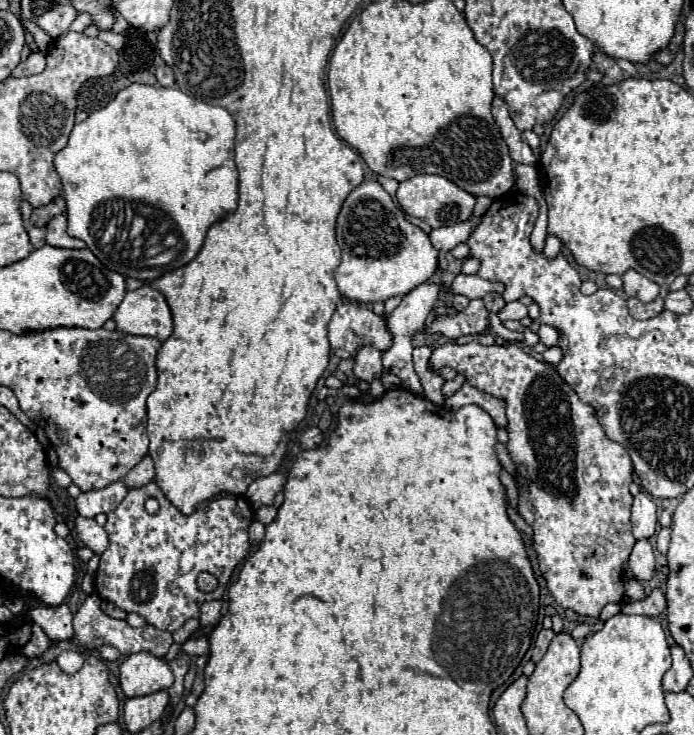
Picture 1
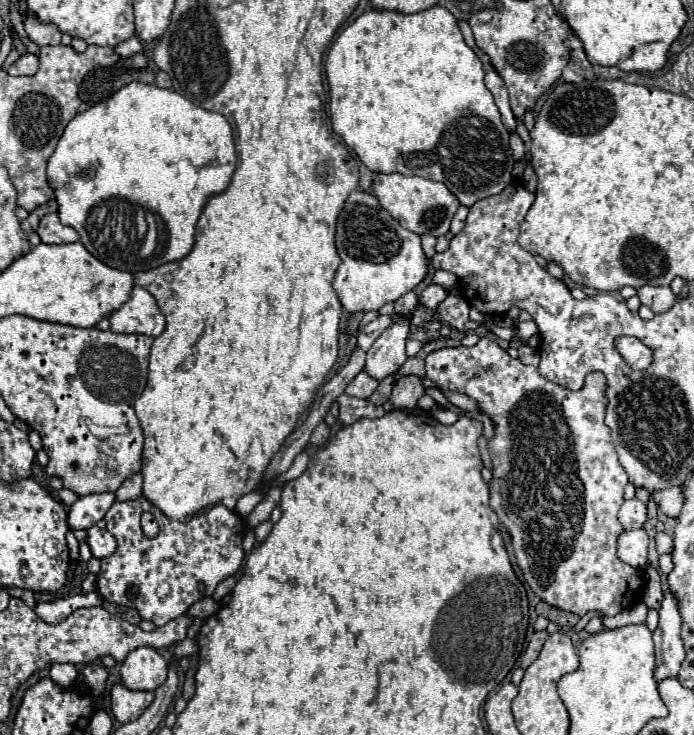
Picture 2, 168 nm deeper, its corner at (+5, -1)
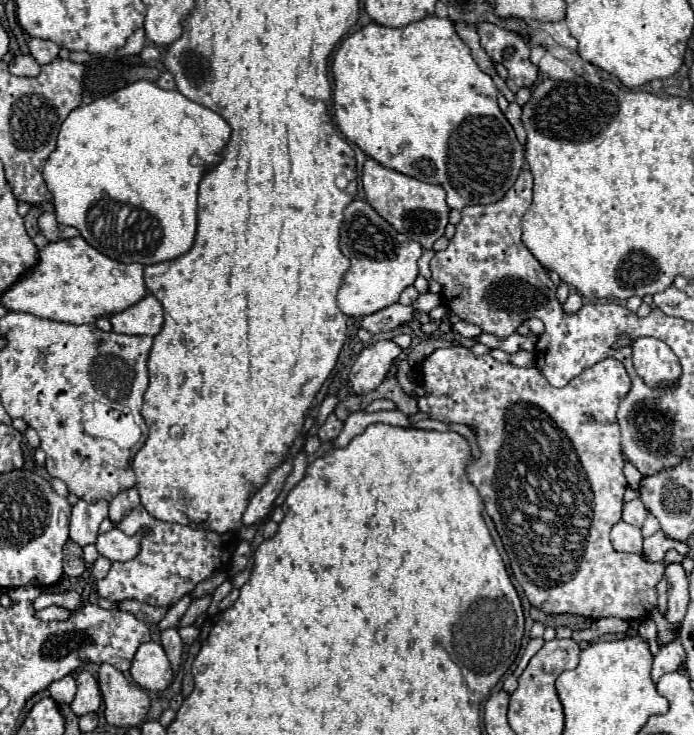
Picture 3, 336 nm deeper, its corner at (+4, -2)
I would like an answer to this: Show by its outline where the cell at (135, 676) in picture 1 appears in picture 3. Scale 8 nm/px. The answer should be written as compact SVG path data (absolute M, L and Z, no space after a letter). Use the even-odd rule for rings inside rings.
M145 642L139 646L129 672L131 678L149 692L161 692L171 684L171 666L165 650L157 642Z

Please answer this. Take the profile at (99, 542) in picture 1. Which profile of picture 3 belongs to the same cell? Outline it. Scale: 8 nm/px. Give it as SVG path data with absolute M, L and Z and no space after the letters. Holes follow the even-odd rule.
M113 528L105 534L97 536L97 552L105 558L109 558L111 562L127 562L131 558L137 556L139 552L139 538L137 536L127 536L121 530Z

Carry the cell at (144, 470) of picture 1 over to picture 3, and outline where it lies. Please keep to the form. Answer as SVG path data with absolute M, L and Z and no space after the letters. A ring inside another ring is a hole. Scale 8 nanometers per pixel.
M129 488L129 490L119 492L111 500L111 504L109 504L109 518L111 518L111 522L119 522L137 504L139 504L139 492L137 492L137 488Z

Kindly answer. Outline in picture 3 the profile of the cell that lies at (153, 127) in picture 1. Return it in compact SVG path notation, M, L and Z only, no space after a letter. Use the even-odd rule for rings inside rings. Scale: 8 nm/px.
M137 80L137 82L117 90L115 94L99 98L99 100L87 104L87 106L79 106L61 124L59 138L57 138L57 148L49 156L49 160L47 160L45 168L43 168L43 178L47 182L49 192L53 194L53 206L55 206L57 222L63 224L63 226L77 228L79 234L85 238L85 242L89 242L95 250L99 250L101 254L105 254L105 256L109 256L109 258L113 258L117 262L125 262L125 264L139 262L143 266L149 266L149 264L157 264L157 262L179 258L185 252L189 252L189 248L193 246L193 240L195 240L199 182L207 174L209 168L213 168L215 164L219 164L223 160L223 150L229 144L229 138L231 138L231 126L217 112L187 100L177 90L163 90L155 82L147 82L147 80Z

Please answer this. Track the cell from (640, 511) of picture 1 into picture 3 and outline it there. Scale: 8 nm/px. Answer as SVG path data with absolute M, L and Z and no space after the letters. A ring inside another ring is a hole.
M637 498L637 500L631 500L625 504L623 508L623 516L621 520L627 522L627 524L633 524L633 526L643 526L643 520L645 520L645 506L643 502Z

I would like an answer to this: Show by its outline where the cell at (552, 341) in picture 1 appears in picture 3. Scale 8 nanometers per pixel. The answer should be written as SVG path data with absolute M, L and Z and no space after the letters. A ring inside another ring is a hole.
M457 322L457 324L453 324L453 330L459 332L461 336L465 336L465 338L477 338L477 336L483 334L483 330L477 324L471 324L471 322Z

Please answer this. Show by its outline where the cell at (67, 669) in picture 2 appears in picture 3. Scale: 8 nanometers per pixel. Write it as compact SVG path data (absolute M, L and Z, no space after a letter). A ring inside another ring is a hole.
M71 674L55 680L51 686L49 686L49 692L51 692L51 698L57 700L59 704L71 704L73 698L75 698L75 692L77 692L77 684L75 684L75 678Z

